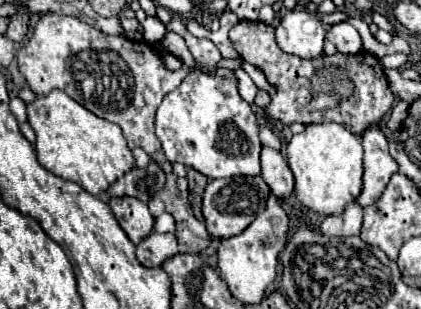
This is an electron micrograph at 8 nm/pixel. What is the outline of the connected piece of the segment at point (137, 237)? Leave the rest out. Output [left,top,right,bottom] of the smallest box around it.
[109,196,155,244]

